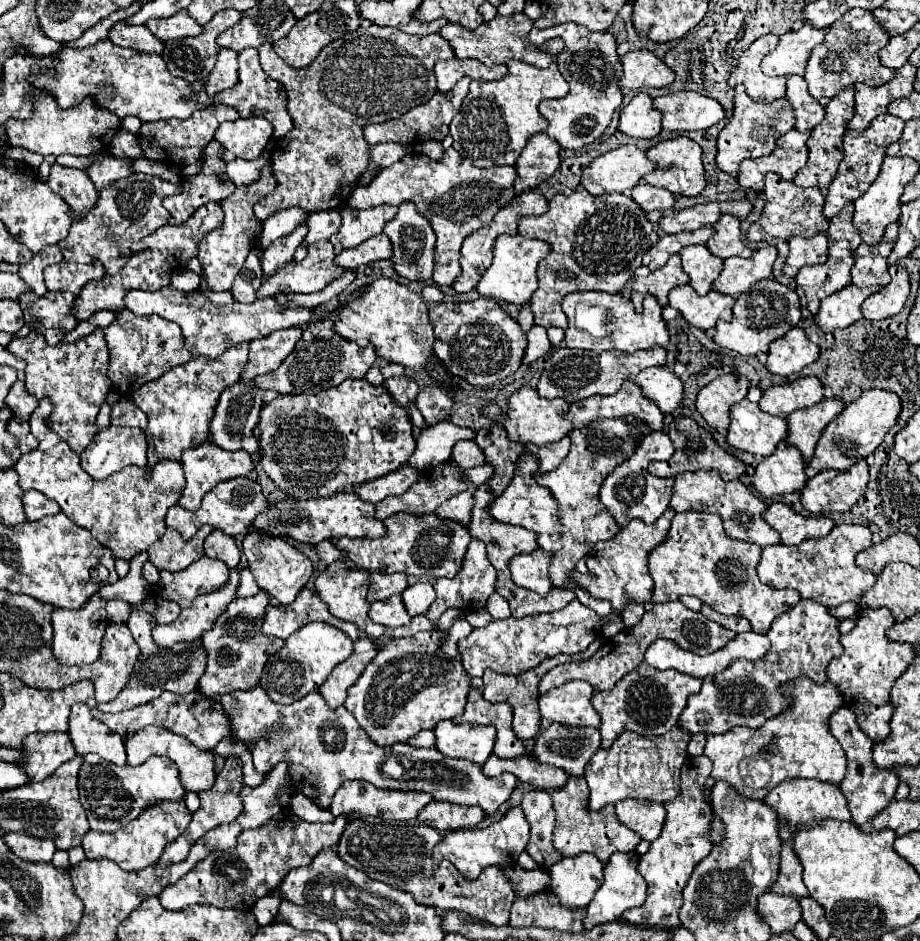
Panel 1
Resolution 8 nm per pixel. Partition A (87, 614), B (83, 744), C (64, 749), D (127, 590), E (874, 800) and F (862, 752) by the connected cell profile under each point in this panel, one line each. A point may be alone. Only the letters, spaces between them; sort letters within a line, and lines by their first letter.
A
B
C
D
E F

